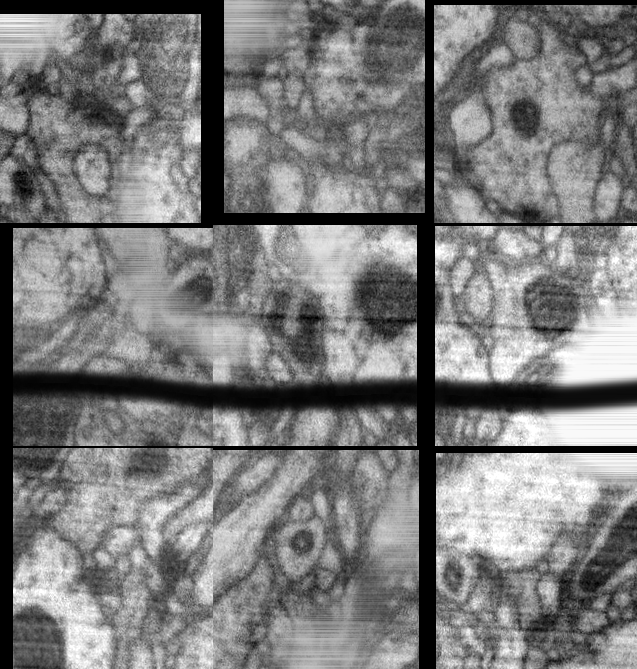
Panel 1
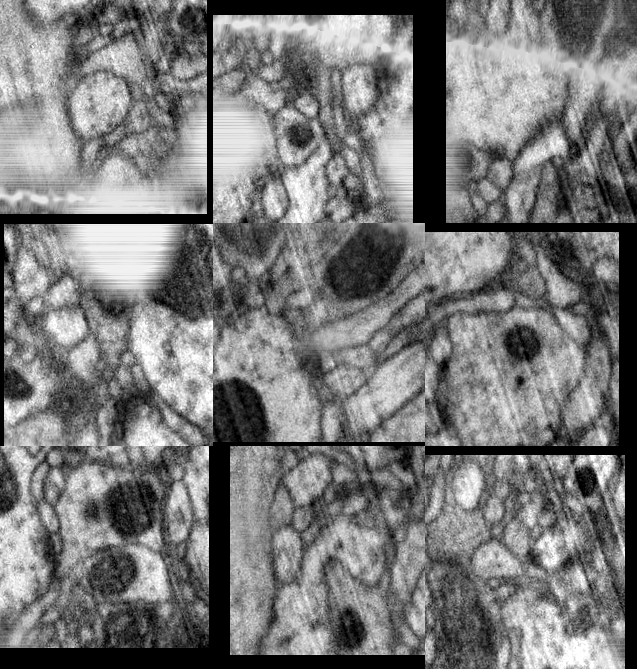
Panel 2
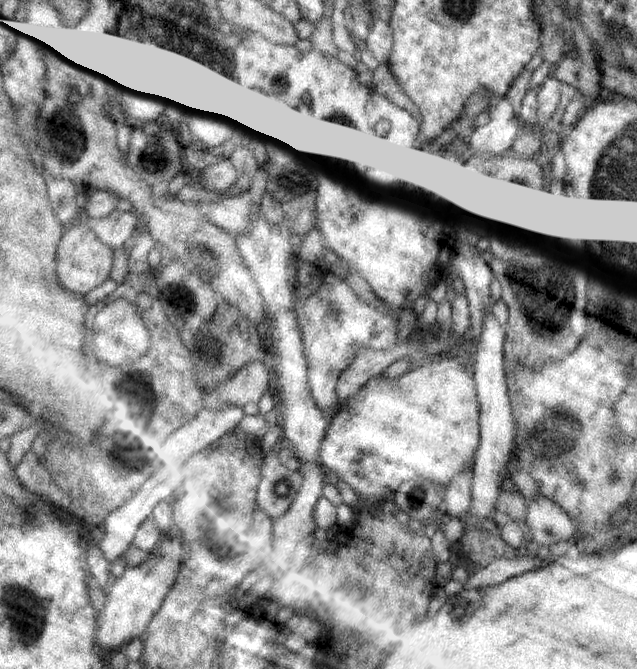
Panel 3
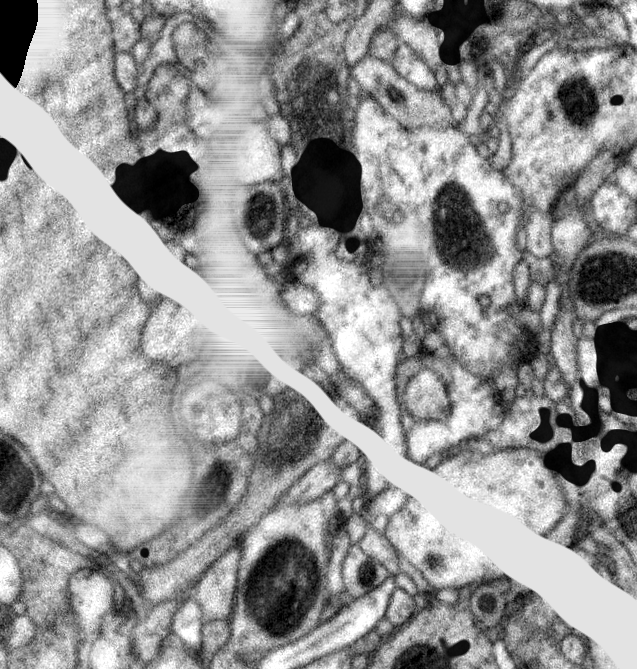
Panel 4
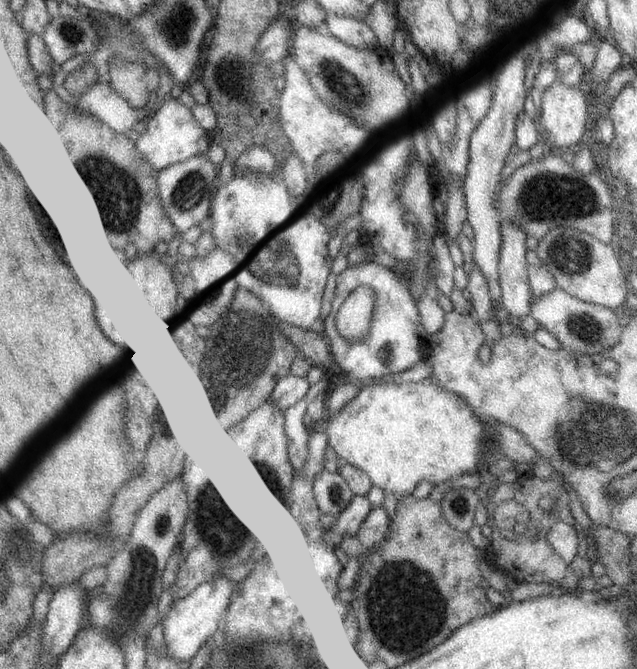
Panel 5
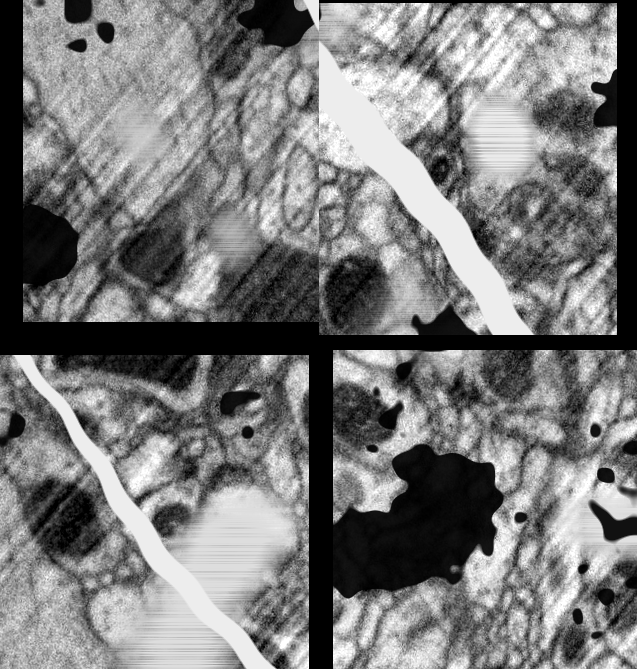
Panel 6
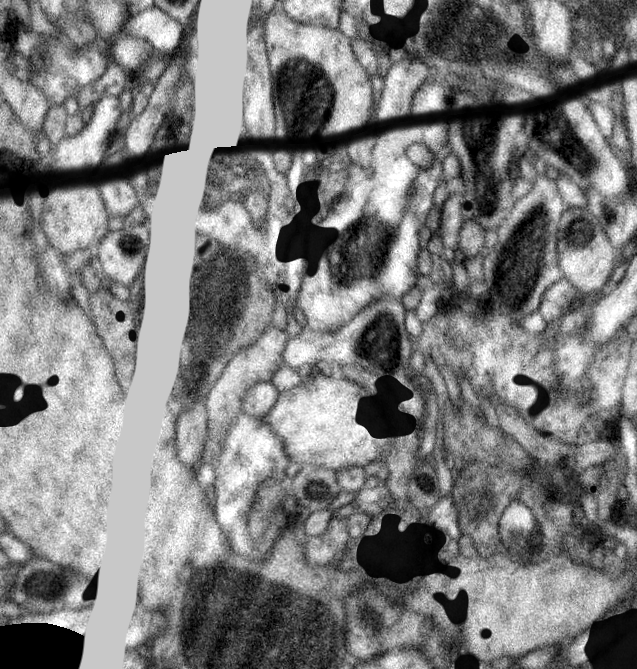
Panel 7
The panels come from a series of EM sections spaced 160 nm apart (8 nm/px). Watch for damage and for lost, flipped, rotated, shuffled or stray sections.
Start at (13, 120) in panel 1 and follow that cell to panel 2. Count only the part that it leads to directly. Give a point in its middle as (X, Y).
(308, 481)

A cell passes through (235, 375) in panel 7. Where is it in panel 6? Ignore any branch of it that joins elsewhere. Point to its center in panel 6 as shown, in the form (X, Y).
(267, 101)

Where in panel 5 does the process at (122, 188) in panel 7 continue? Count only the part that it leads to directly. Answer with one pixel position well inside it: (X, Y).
(221, 268)

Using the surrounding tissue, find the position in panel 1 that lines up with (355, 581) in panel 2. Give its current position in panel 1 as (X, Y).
(86, 189)

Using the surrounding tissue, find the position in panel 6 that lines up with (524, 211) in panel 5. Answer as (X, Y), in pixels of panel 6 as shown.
(571, 575)

